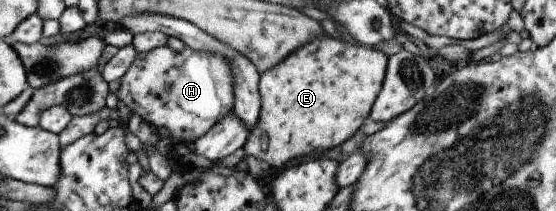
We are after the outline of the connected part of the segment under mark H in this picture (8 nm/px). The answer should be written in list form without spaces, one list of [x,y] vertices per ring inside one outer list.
[[[167,44],[160,47],[153,48],[145,53],[136,53],[132,63],[130,63],[128,70],[120,78],[120,87],[116,93],[116,98],[120,99],[126,107],[129,108],[130,114],[139,114],[145,118],[150,124],[155,126],[155,131],[160,126],[164,126],[168,130],[168,137],[172,140],[182,144],[192,144],[199,136],[202,136],[220,117],[227,115],[228,111],[232,111],[233,94],[232,94],[232,79],[231,72],[223,56],[216,53],[206,52],[205,50],[193,51],[188,45],[180,52],[174,52]]]

